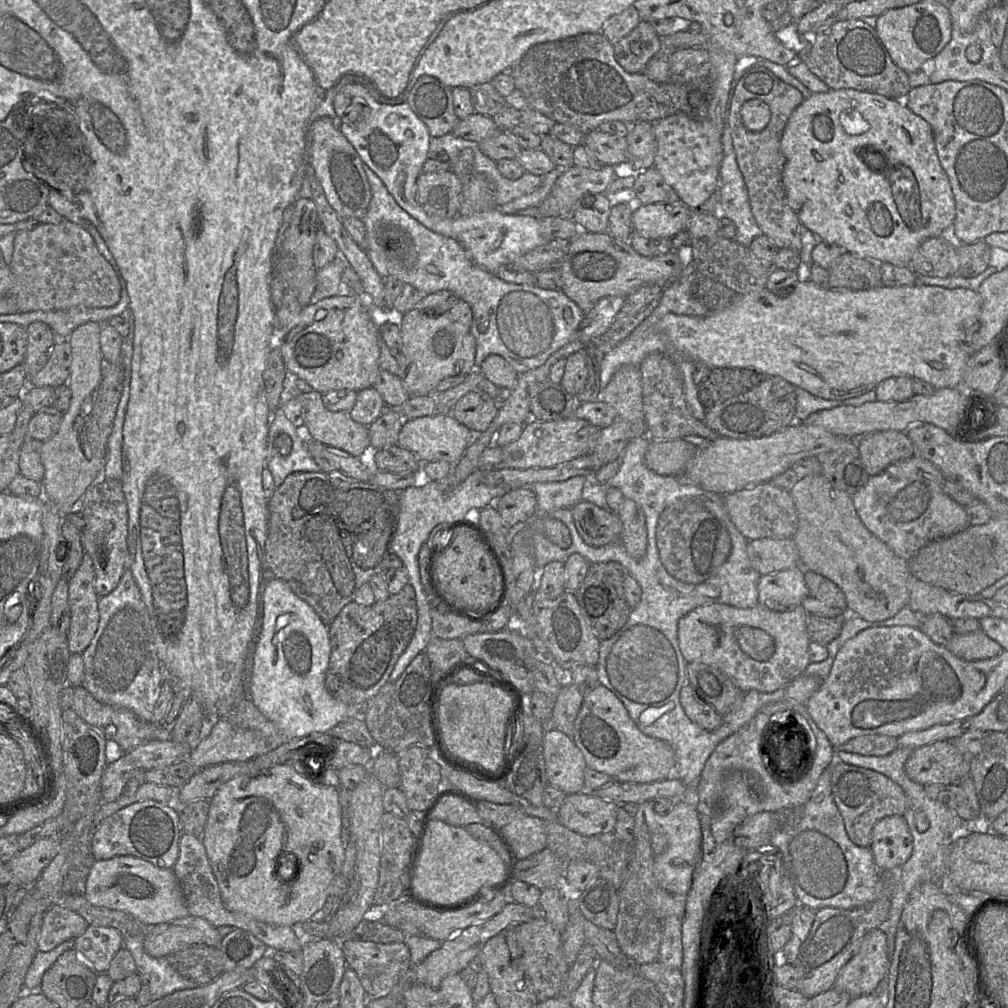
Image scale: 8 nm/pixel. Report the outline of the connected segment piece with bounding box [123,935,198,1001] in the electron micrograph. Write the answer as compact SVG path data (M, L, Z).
M124 935L123 947L126 948L133 956L137 973L144 974L148 979L152 1001L163 998L178 990L191 989L197 987L197 983L181 976L169 963L167 957L153 957L149 955L144 949L145 935Z

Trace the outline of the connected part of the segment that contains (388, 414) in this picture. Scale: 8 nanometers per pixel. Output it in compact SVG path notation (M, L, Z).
M385 407L380 417L368 427L371 451L397 445L403 421L399 409Z

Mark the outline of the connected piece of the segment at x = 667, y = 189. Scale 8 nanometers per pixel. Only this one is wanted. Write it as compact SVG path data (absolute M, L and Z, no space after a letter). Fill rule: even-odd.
M654 167L645 169L636 176L633 189L643 205L680 203L678 194Z

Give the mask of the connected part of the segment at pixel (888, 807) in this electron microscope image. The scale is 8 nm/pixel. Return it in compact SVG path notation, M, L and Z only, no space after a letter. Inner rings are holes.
M840 761L832 764L832 797L843 818L849 839L860 847L870 847L873 826L882 818L904 815L908 799L903 789L887 776L871 769Z

